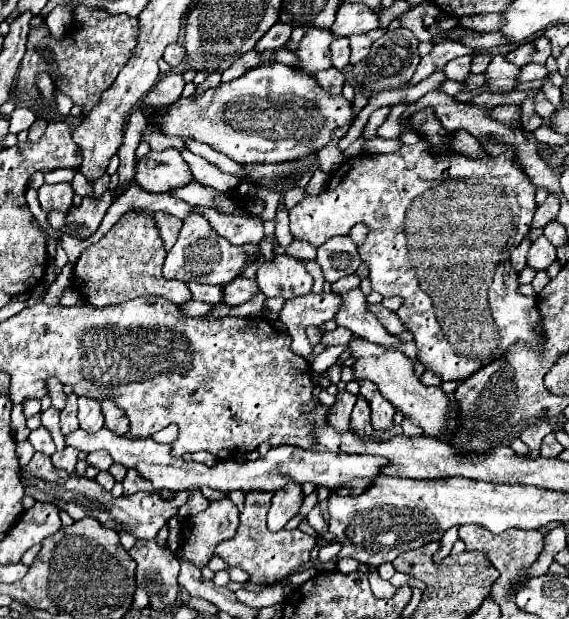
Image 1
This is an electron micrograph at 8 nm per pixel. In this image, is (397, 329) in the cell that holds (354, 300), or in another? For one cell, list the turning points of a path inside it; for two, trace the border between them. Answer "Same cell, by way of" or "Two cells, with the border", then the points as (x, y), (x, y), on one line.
Two cells, with the border (368, 305), (368, 310), (376, 315), (376, 318), (385, 326), (387, 331), (390, 331), (393, 335), (400, 336)

